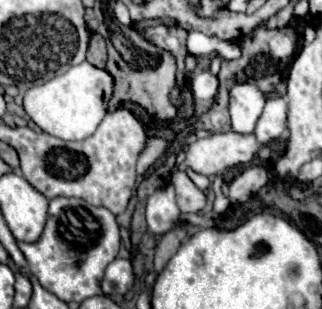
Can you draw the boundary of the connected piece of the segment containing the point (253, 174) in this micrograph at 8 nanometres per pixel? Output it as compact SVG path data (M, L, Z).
M250 166L246 168L240 176L234 178L234 182L230 184L230 192L228 198L230 202L246 202L250 196L254 196L264 184L268 184L268 170L264 166Z

